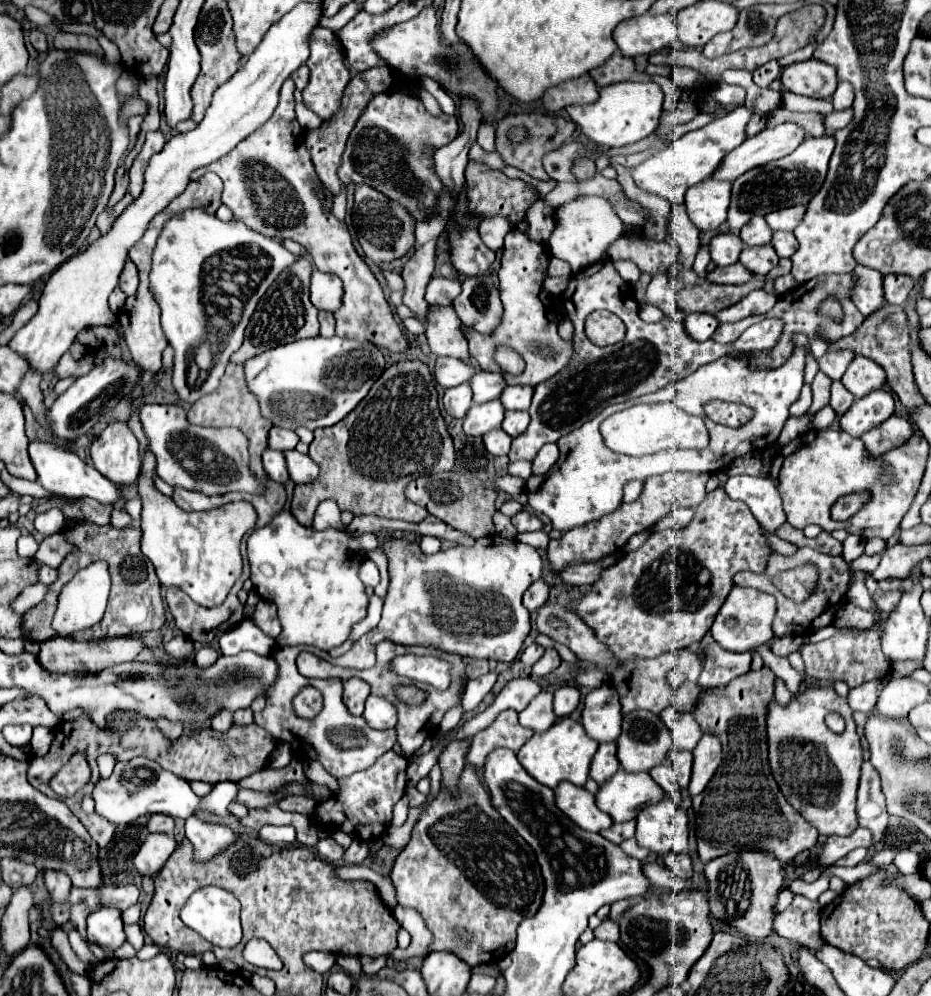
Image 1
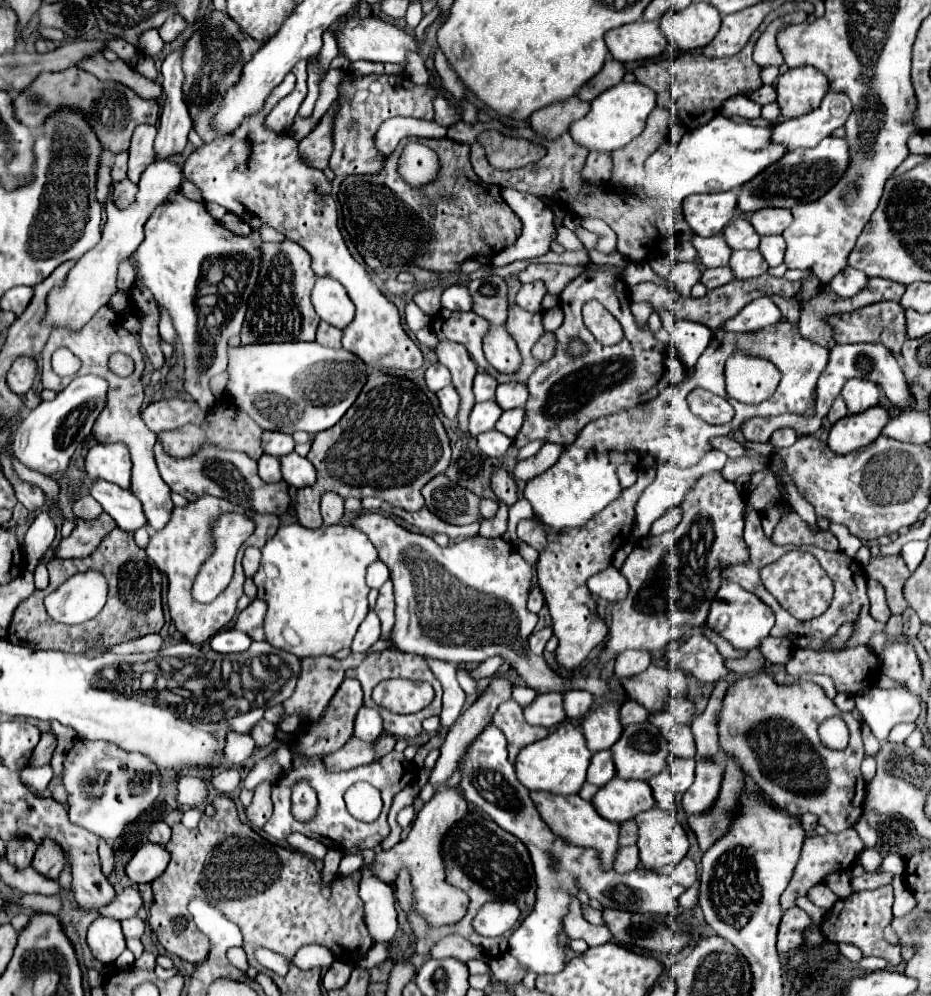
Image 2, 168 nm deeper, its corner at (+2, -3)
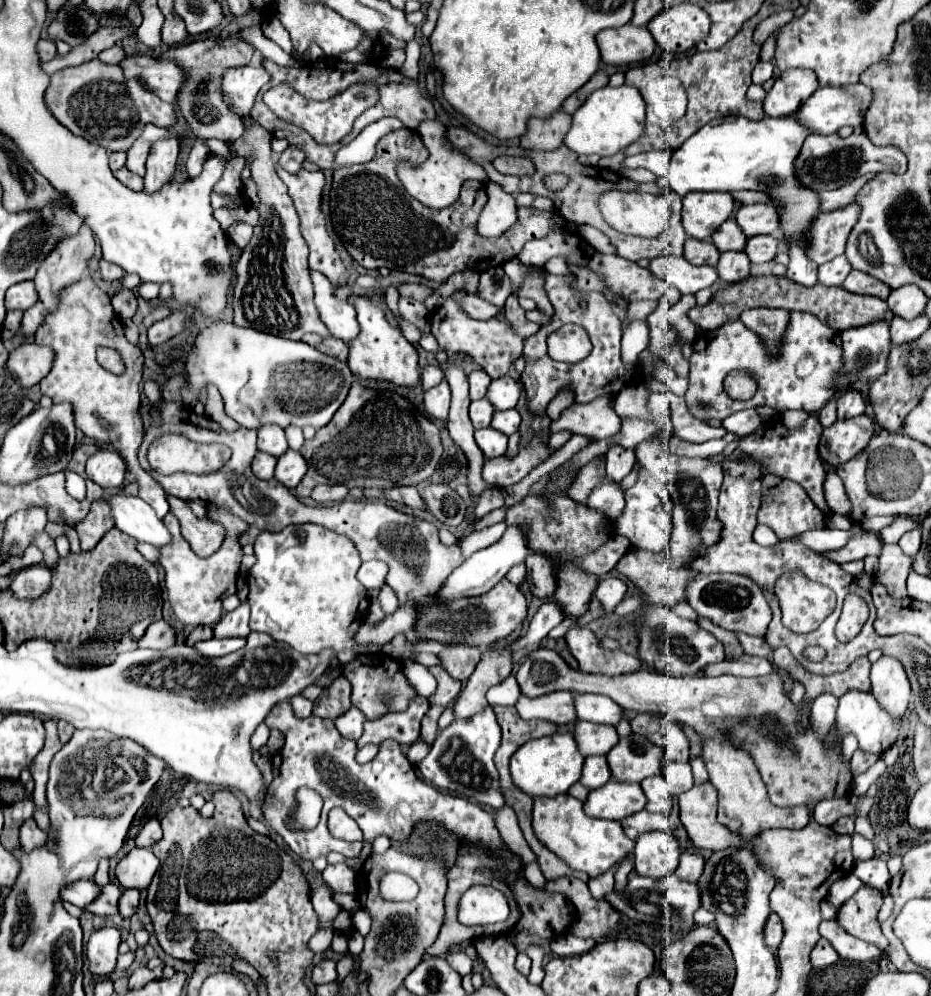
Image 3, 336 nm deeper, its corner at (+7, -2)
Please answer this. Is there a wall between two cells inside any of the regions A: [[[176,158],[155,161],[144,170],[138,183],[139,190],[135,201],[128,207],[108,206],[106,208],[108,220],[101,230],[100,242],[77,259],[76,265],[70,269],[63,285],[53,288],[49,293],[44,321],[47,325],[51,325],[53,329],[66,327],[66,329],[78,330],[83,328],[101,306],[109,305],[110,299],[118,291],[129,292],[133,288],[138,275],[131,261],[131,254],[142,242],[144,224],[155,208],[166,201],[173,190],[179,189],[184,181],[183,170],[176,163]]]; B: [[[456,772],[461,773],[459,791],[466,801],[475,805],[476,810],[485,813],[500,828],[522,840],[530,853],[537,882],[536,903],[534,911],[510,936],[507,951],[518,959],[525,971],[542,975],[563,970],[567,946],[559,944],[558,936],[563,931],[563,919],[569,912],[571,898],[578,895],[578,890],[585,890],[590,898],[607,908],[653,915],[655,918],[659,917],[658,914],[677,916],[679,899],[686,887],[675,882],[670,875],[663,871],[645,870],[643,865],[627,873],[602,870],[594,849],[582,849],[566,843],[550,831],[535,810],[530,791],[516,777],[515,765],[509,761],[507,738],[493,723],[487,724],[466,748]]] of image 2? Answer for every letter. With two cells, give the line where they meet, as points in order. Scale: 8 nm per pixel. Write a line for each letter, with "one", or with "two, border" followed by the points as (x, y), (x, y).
A: two, border (130, 259), (124, 259), (117, 266), (116, 286), (118, 290)
B: one

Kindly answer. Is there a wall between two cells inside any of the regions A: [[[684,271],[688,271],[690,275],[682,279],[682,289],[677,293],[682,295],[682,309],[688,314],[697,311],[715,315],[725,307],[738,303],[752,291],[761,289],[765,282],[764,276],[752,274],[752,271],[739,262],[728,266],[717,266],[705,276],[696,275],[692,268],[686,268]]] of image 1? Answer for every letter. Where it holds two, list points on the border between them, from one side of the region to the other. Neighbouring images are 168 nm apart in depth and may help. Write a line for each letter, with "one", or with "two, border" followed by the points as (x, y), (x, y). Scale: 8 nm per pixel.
A: two, border (753, 274), (747, 282), (741, 284), (712, 282), (706, 275)

